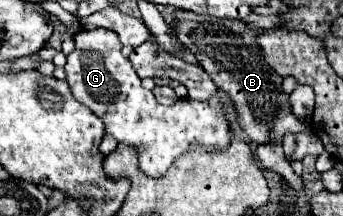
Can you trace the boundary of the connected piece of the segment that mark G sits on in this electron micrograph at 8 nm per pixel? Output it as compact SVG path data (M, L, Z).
M81 29L75 35L75 51L67 55L65 73L75 99L105 123L105 135L137 149L139 169L149 177L165 175L177 155L187 153L191 147L225 151L231 143L231 127L217 95L211 95L209 101L185 97L173 105L161 105L141 85L129 59L121 55L119 37L109 29Z

